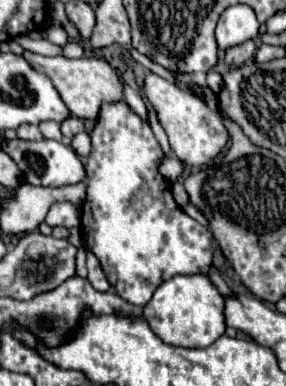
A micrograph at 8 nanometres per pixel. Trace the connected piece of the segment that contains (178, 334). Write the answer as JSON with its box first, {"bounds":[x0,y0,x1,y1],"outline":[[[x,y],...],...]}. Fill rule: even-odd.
{"bounds":[142,274,226,348],"outline":[[[206,274],[174,276],[158,286],[152,300],[144,306],[142,318],[170,346],[206,348],[226,330],[224,324],[224,298]]]}

